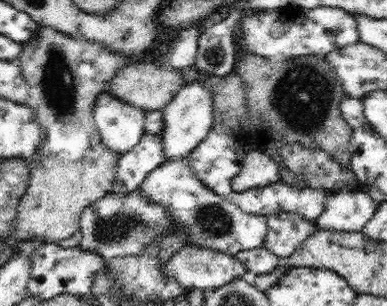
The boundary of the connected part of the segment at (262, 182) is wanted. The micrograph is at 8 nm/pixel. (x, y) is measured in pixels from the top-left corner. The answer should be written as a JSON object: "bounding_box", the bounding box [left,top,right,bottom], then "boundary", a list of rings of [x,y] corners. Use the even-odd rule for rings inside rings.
{"bounding_box":[232,150,279,191],"boundary":[[[257,150],[247,152],[244,157],[241,172],[232,180],[233,189],[244,191],[279,182],[279,166],[273,158]]]}

